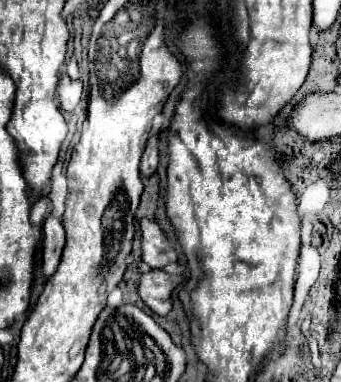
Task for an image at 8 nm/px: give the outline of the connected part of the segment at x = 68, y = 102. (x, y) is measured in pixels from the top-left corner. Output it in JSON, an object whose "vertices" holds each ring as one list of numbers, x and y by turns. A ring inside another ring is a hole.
{"vertices":[[63,73,61,81,57,85,57,95,59,95,61,109,67,111,67,113,73,113,75,107,79,105,79,101,81,101,81,91,83,91,81,81,73,81,73,79,67,77,67,73]]}

